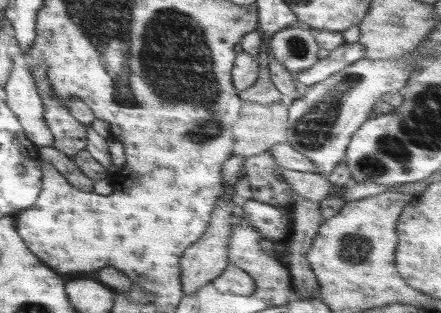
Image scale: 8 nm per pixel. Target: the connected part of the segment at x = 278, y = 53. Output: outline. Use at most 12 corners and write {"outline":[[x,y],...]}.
{"outline":[[313,28],[277,31],[273,58],[292,76],[313,67],[320,49]]}

